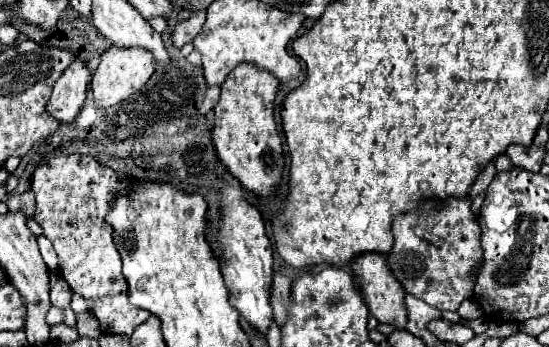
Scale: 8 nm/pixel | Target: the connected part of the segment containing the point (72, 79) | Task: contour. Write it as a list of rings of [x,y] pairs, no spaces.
[[[73,61],[65,73],[55,81],[53,85],[53,95],[47,103],[47,113],[57,119],[59,123],[71,123],[79,115],[83,103],[85,103],[85,93],[87,85],[91,79],[91,71],[87,63],[83,61]]]

